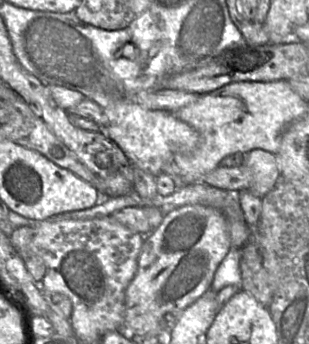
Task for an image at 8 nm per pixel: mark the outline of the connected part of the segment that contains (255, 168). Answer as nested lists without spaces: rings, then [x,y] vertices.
[[[255,149],[246,154],[244,165],[253,176],[251,190],[254,194],[264,197],[280,181],[276,155],[265,150]]]

